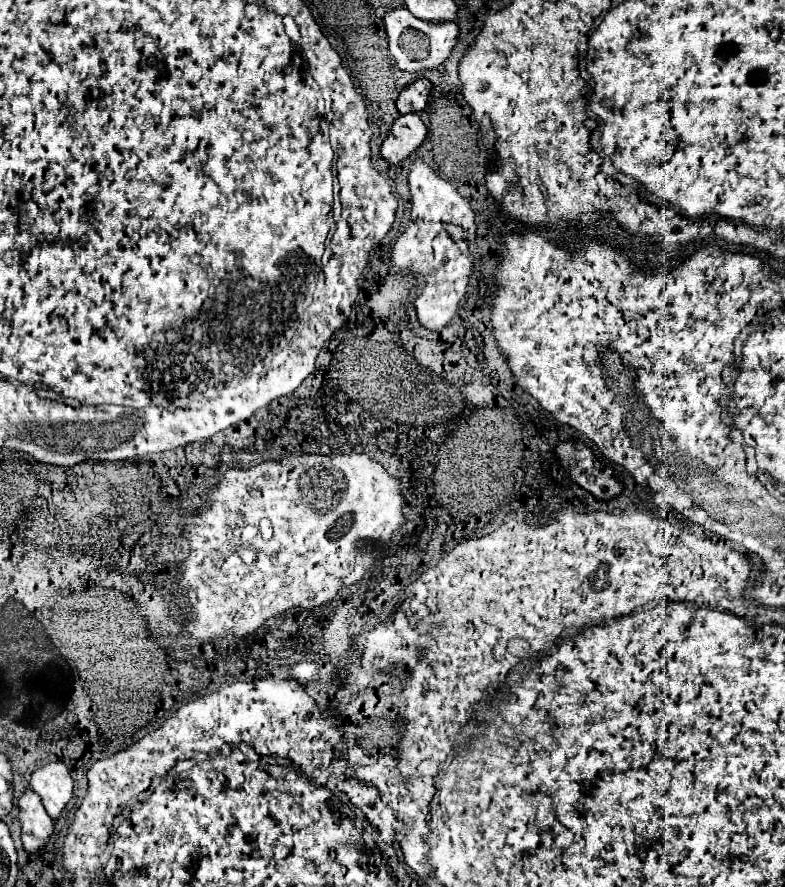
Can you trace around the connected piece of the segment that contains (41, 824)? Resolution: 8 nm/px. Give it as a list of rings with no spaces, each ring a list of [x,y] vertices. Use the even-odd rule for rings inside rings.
[[[33,790],[23,792],[19,798],[19,820],[23,824],[23,848],[29,856],[43,856],[47,838],[53,834],[53,820],[47,816],[39,796]]]

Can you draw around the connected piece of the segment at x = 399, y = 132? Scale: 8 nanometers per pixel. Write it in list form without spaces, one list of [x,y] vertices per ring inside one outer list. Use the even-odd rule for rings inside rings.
[[[417,114],[401,116],[391,126],[391,134],[383,142],[381,156],[389,164],[399,164],[405,158],[409,158],[423,144],[425,136],[427,136],[427,128]]]

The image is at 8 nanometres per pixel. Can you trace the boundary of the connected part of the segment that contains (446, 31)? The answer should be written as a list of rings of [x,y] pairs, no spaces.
[[[397,8],[385,16],[385,30],[389,36],[389,52],[393,54],[397,66],[403,72],[421,72],[421,70],[439,68],[451,56],[459,38],[459,26],[455,22],[425,24],[423,20],[411,16],[407,8]]]

